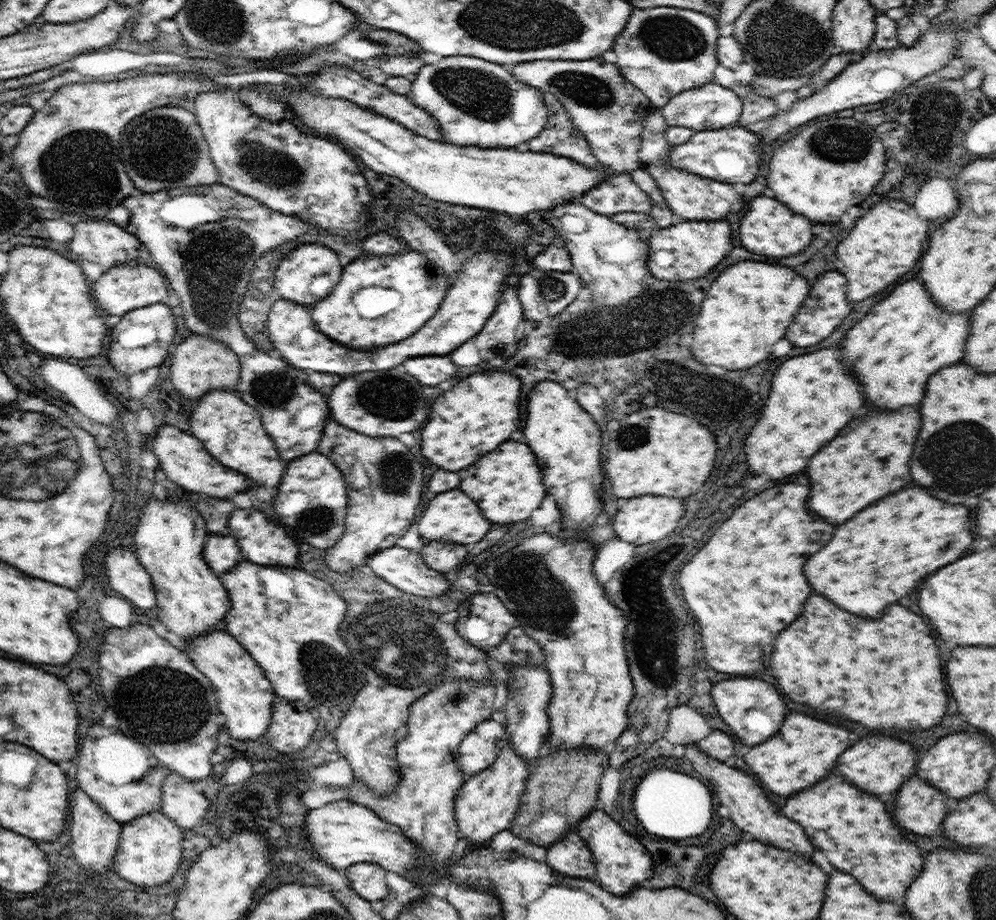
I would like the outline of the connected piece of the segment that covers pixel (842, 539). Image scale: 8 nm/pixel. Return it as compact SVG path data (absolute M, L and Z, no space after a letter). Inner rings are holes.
M924 486L904 488L860 510L846 524L840 524L832 540L808 560L808 564L804 566L804 574L818 594L828 596L834 604L848 612L876 620L884 616L890 604L898 602L904 594L914 590L918 582L922 582L928 574L946 566L946 562L954 562L960 558L960 554L972 544L972 520L968 516L970 512L966 506L944 504L944 500L932 496Z

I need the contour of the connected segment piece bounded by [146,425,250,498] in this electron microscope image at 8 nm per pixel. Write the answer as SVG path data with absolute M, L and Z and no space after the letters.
M162 425L158 427L153 440L146 440L146 443L152 447L153 454L158 457L162 470L167 474L168 478L172 482L180 484L186 490L204 492L204 494L214 496L214 498L230 498L230 496L236 496L236 494L246 492L250 488L250 480L246 480L244 474L218 464L206 452L206 448L200 444L200 440L180 432L174 426Z

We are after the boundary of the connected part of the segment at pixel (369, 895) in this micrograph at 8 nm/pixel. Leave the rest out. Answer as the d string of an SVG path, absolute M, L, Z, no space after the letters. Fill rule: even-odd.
M356 863L345 873L352 888L367 901L383 900L388 894L387 871L376 863Z

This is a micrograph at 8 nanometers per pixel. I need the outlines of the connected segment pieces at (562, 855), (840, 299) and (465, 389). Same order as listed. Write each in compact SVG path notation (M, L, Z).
M570 831L547 847L546 862L554 870L573 877L596 880L592 851L576 831Z
M826 272L824 276L820 276L818 282L812 286L808 300L804 300L804 304L800 306L800 312L796 312L796 318L786 332L786 338L800 348L808 348L808 346L818 344L824 338L828 338L842 324L842 320L850 314L850 306L848 306L850 301L846 300L846 292L848 290L846 290L844 274Z
M501 364L497 371L482 371L459 379L452 390L444 392L436 398L430 420L426 422L420 440L422 454L433 464L446 468L450 472L458 472L468 464L474 464L486 452L492 452L502 442L510 438L520 424L520 377Z

